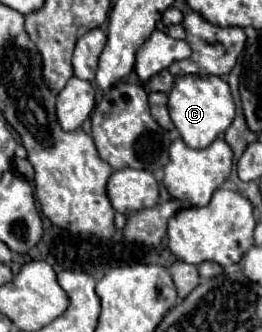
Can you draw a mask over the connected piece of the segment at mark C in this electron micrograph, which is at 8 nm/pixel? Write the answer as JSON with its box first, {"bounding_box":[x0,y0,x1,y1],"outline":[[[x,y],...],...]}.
{"bounding_box":[169,75,235,149],"outline":[[[185,75],[175,79],[173,91],[169,93],[169,113],[181,139],[191,149],[205,149],[231,125],[235,117],[235,103],[225,79],[213,75],[207,77]]]}

